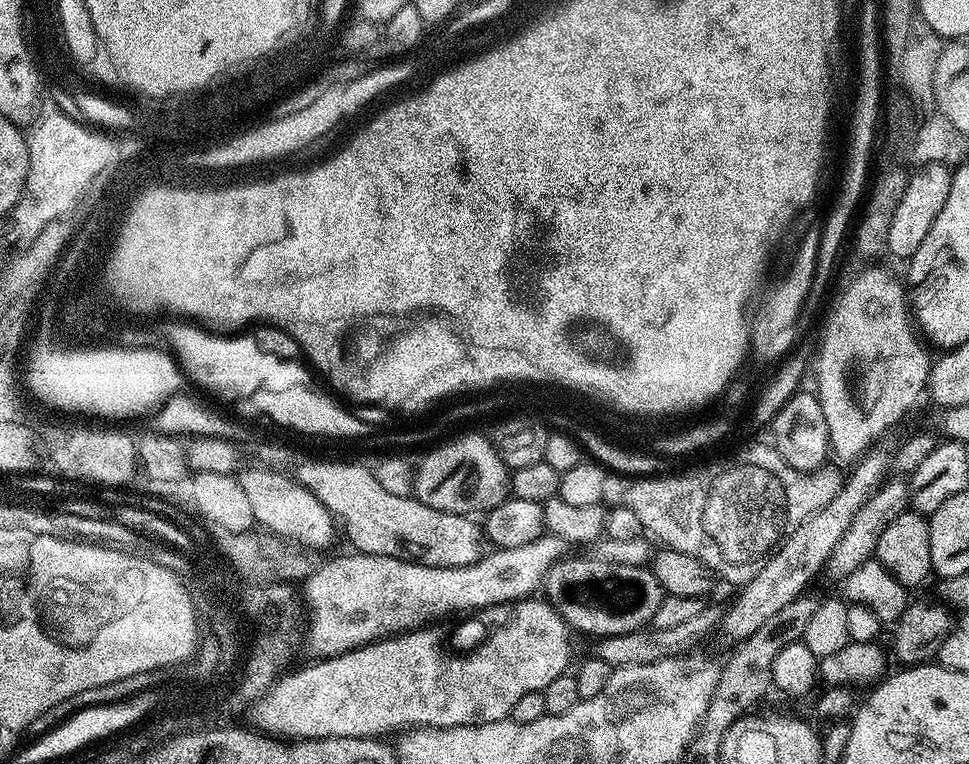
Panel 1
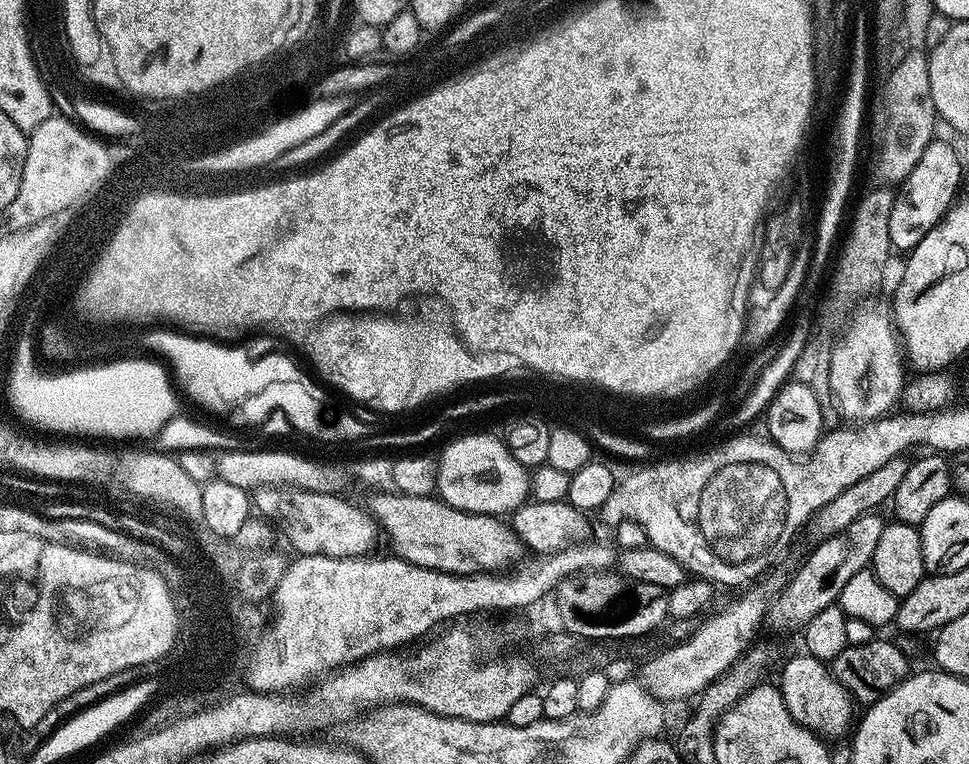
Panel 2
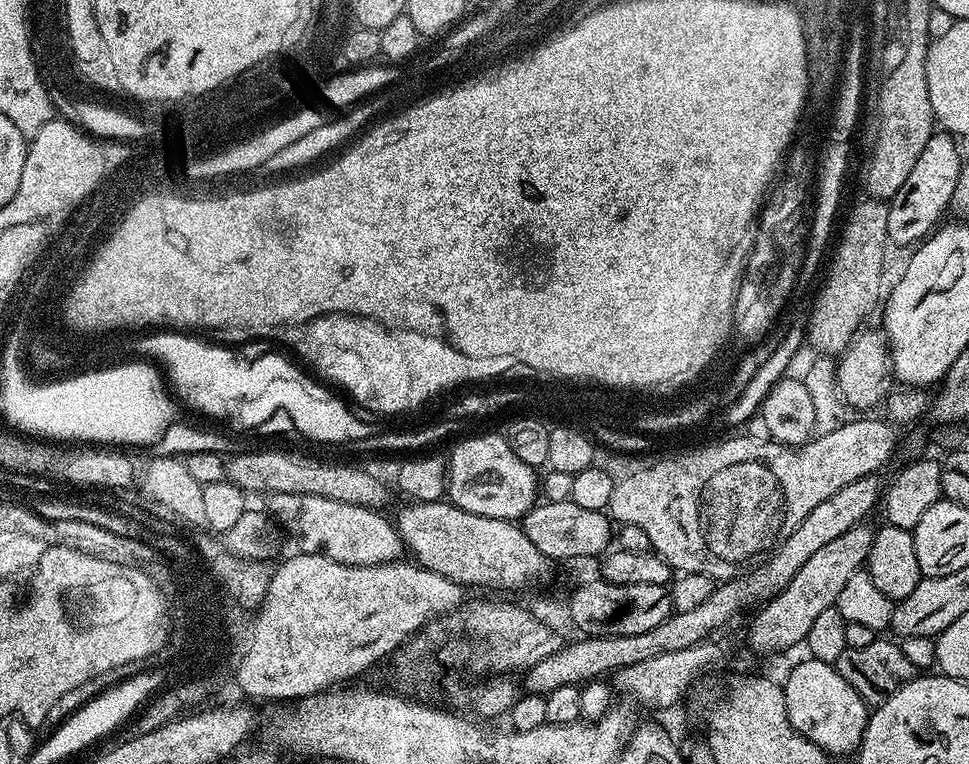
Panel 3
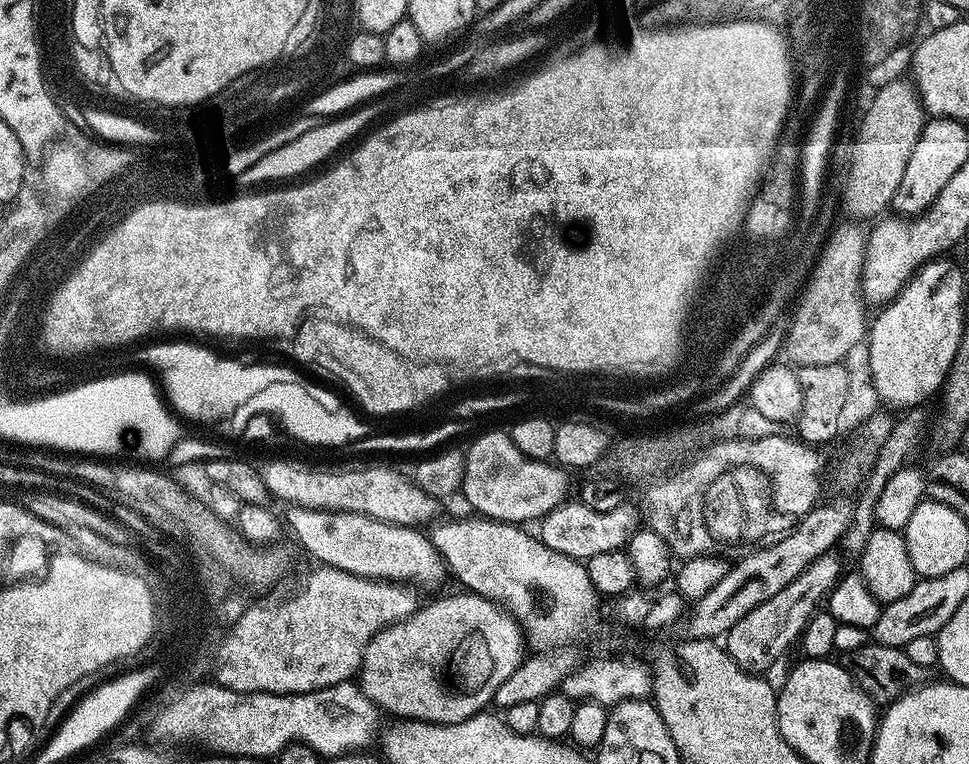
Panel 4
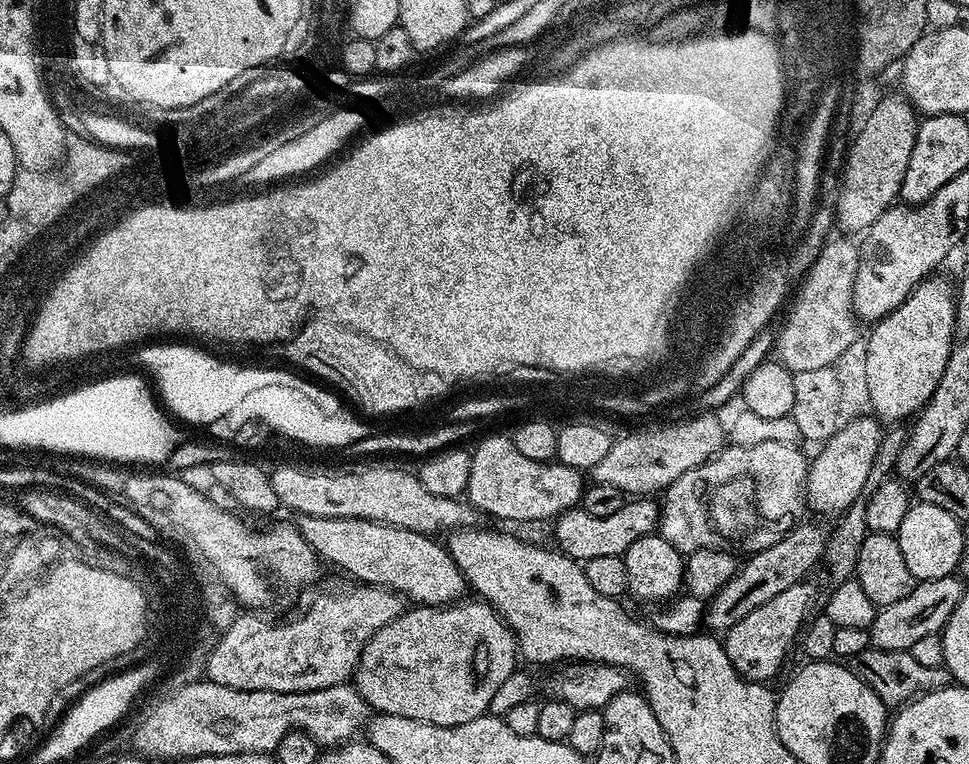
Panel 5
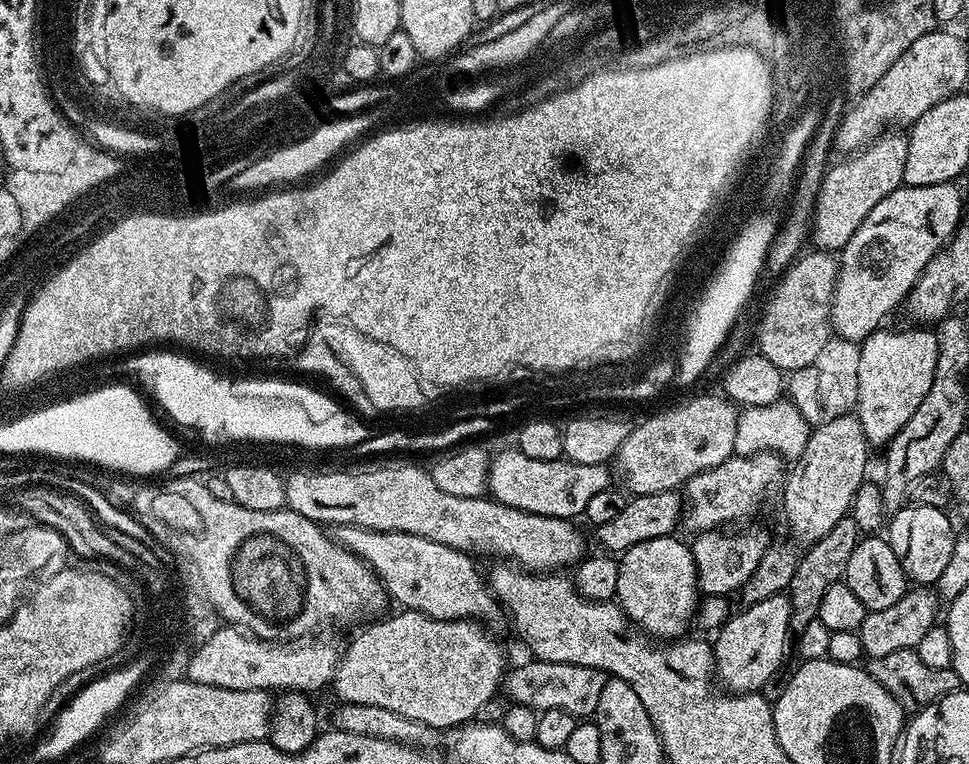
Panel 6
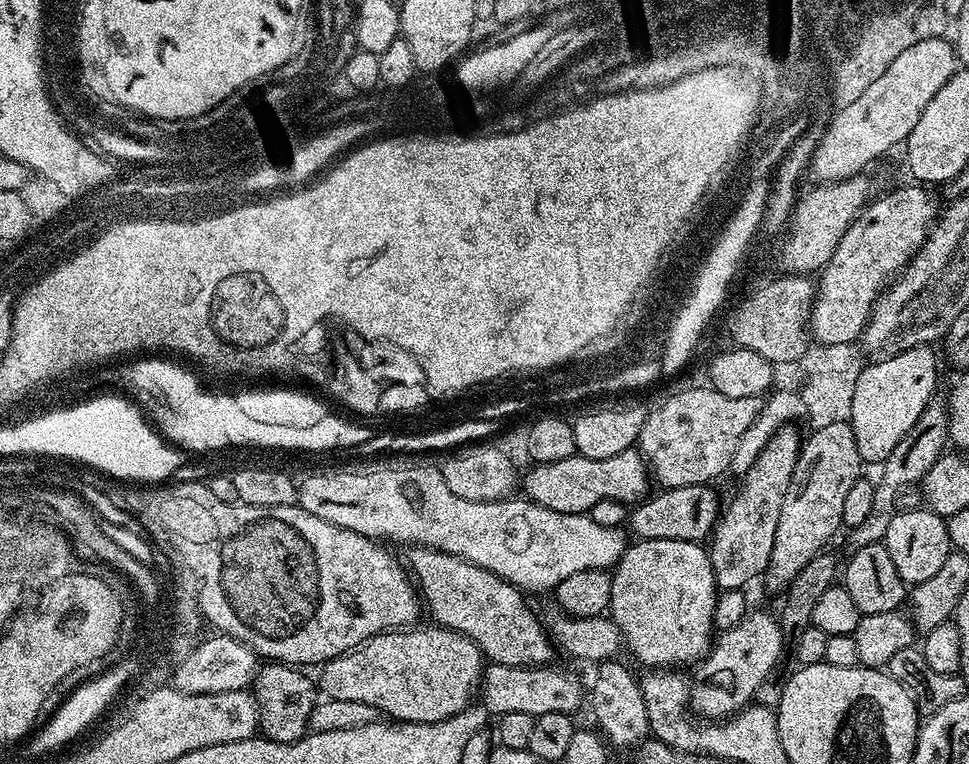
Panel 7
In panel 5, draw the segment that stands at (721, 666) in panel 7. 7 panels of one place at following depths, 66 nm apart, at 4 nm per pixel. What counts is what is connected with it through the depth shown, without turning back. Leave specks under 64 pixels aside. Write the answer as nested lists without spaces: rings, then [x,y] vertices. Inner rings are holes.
[[[801,582],[790,586],[790,590],[782,590],[770,602],[762,602],[758,610],[750,610],[742,622],[729,628],[722,643],[734,670],[745,680],[768,682],[768,679],[780,668],[784,655],[788,652],[788,643],[801,635],[809,615],[808,607],[816,596],[816,588],[809,582]]]

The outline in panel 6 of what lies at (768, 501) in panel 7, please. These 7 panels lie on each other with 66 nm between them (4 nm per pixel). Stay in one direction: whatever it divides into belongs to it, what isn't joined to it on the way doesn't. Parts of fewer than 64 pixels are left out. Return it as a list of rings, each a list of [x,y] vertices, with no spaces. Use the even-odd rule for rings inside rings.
[[[744,528],[741,532],[728,532],[732,530],[713,530],[710,532],[701,532],[695,537],[696,541],[691,541],[690,547],[692,550],[692,557],[696,562],[696,577],[700,583],[700,591],[704,596],[726,596],[731,597],[732,592],[739,593],[743,589],[744,585],[747,584],[749,578],[754,574],[754,570],[758,570],[758,562],[762,562],[764,557],[764,551],[770,546],[770,539],[768,540],[768,532],[764,528]]]

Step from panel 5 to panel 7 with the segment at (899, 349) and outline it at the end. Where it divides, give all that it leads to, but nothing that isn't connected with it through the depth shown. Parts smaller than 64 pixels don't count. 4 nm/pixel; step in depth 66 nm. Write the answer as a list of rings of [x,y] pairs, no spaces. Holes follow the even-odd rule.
[[[931,347],[902,350],[893,356],[885,356],[875,362],[865,363],[854,386],[850,423],[854,430],[854,442],[858,442],[861,461],[883,462],[906,438],[906,430],[918,422],[918,414],[934,399],[936,388],[936,356]]]

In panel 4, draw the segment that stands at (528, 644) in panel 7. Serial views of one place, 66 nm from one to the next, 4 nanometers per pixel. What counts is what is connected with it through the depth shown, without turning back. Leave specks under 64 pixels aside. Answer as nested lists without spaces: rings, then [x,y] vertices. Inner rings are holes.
[[[298,504],[291,505],[287,511],[288,513],[282,516],[287,531],[289,528],[293,532],[289,533],[308,556],[312,555],[316,559],[317,565],[346,570],[350,574],[367,580],[387,580],[389,582],[424,580],[435,570],[436,564],[438,568],[436,547],[425,533],[424,536],[420,533],[423,531],[419,527],[407,524],[387,524],[357,512],[332,512],[329,508],[303,508]]]

